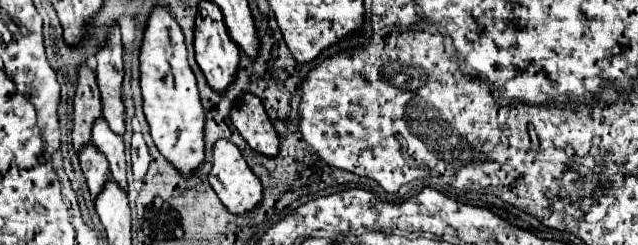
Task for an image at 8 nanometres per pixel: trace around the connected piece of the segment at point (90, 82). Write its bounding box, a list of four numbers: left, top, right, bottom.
[73,64,101,152]

